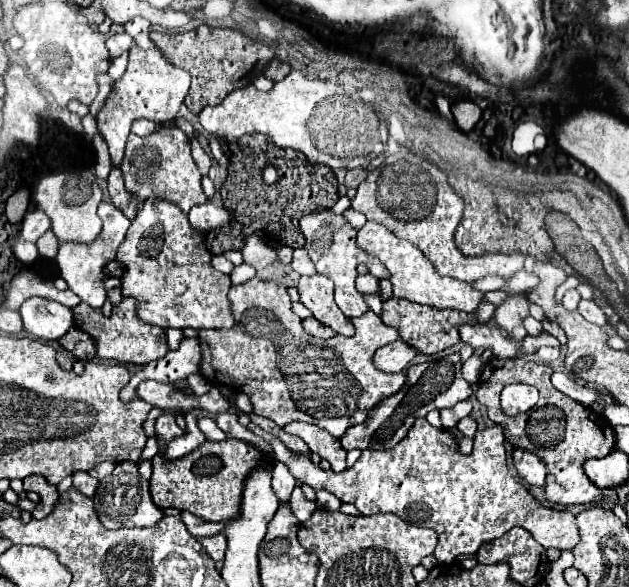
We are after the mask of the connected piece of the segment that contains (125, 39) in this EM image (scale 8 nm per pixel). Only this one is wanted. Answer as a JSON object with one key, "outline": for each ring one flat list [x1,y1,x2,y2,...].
{"outline":[[118,33,118,35,110,35,108,37,108,51,110,51,110,57,120,57,122,53,126,53,132,45,132,37,128,33]]}

